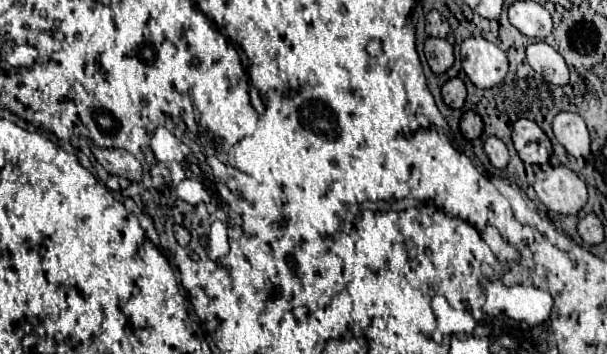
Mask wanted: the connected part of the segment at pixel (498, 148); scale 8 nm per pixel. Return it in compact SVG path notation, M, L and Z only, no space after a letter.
M488 137L484 141L484 151L486 151L486 155L494 167L504 169L508 165L508 149L498 137Z

